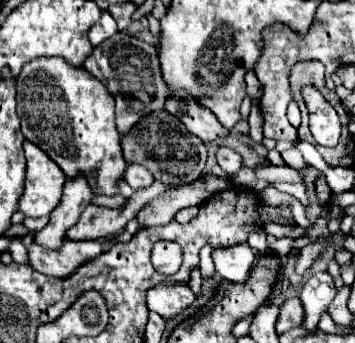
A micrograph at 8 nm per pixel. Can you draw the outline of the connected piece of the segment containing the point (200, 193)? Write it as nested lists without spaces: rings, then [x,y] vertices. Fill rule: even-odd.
[[[205,174],[197,182],[171,188],[165,194],[151,200],[149,204],[145,204],[143,210],[137,214],[137,220],[143,228],[167,224],[173,220],[177,210],[187,206],[199,206],[203,204],[203,200],[207,200],[209,194],[223,192],[225,188],[229,188],[229,182],[225,178],[219,178],[215,174]]]

